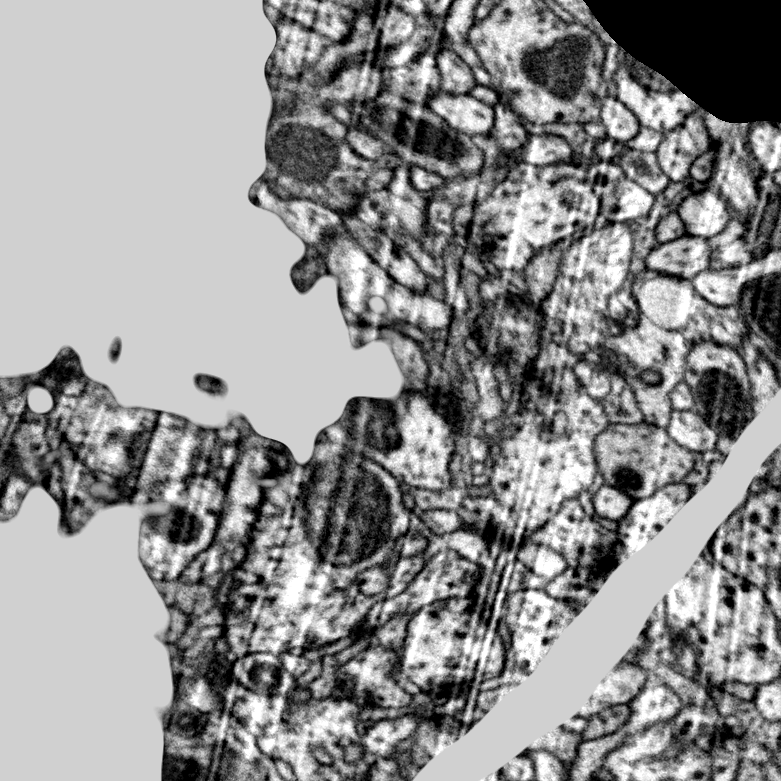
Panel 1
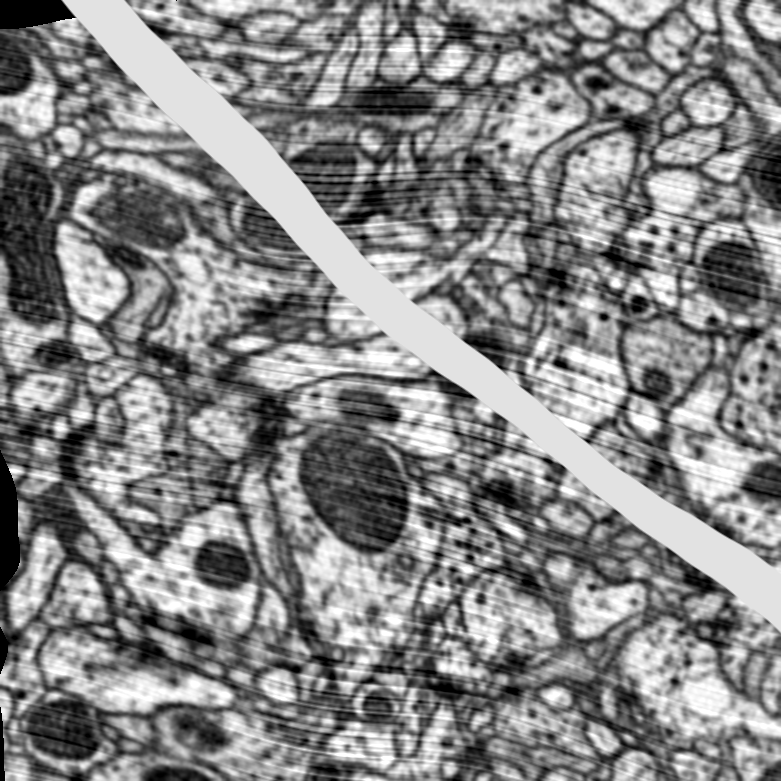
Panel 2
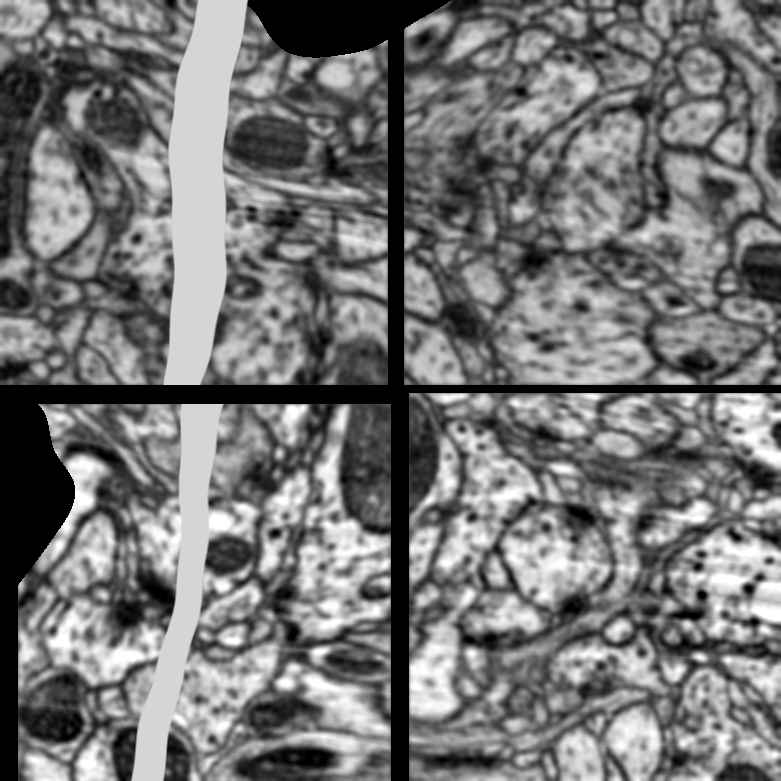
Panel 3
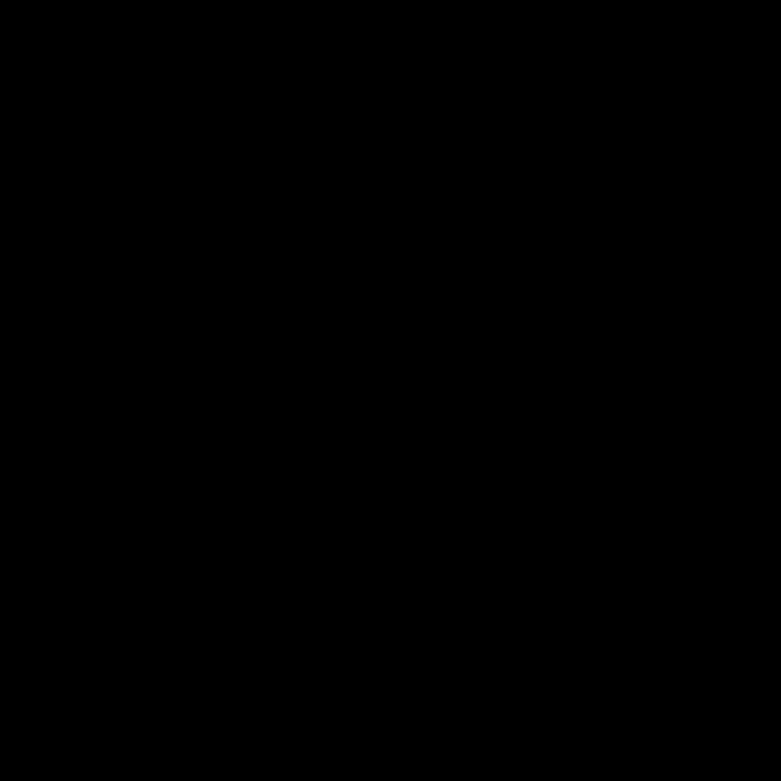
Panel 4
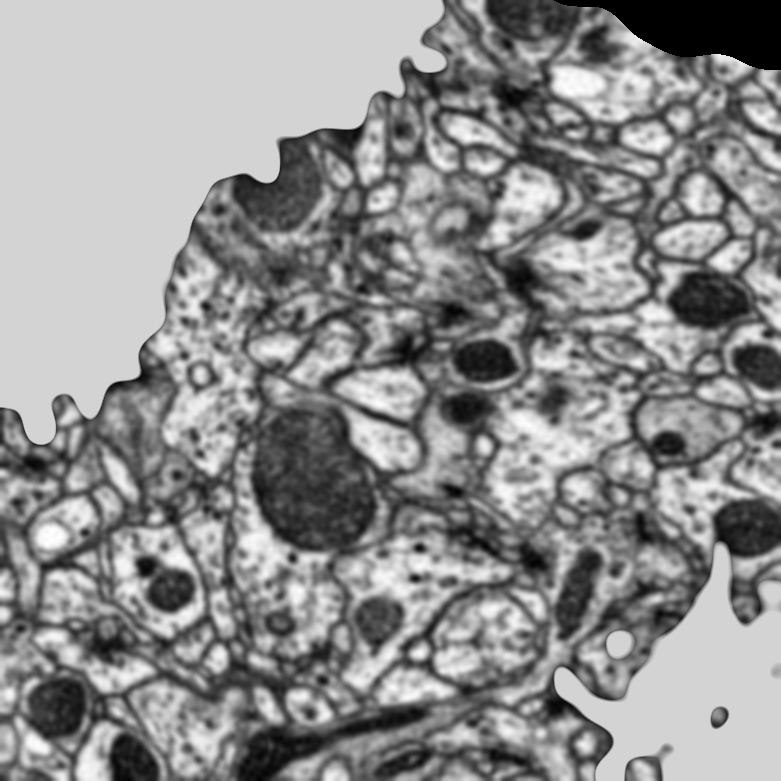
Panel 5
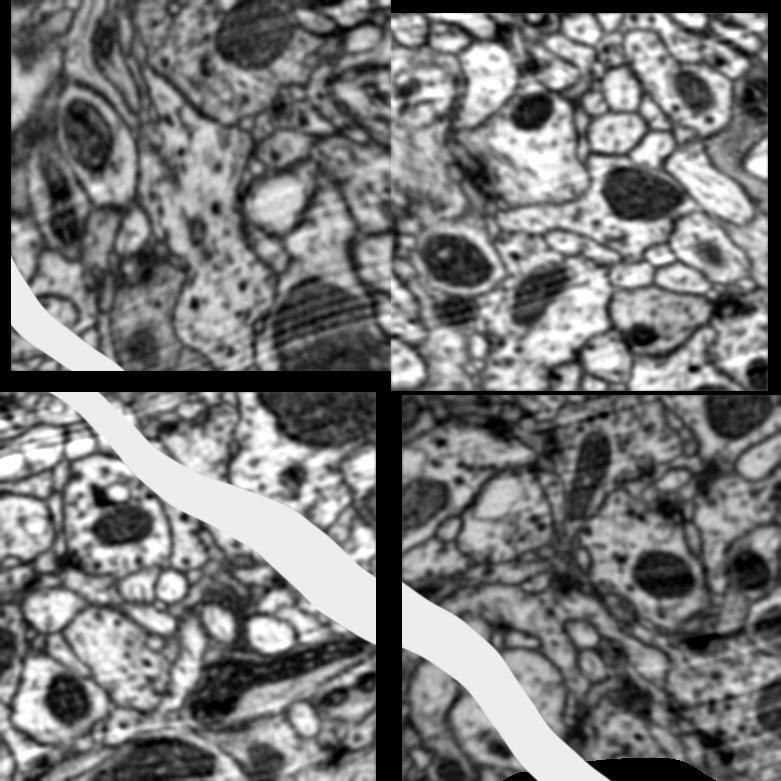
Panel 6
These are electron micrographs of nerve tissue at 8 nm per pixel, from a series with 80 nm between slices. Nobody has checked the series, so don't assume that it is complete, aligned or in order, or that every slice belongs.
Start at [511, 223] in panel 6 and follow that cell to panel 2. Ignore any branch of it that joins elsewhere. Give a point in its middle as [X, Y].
[660, 245]

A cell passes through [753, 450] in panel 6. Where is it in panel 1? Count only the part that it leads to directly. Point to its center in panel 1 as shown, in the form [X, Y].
[775, 701]

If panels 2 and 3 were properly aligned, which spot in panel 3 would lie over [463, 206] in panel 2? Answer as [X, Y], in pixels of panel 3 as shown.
[443, 183]

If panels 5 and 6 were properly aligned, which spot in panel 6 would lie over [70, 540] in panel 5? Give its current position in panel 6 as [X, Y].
[28, 469]

